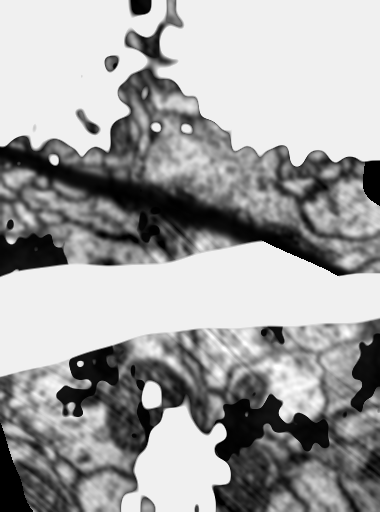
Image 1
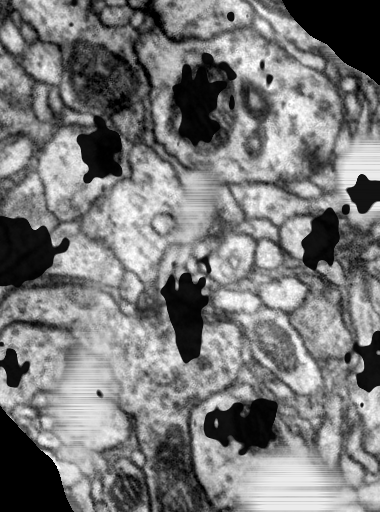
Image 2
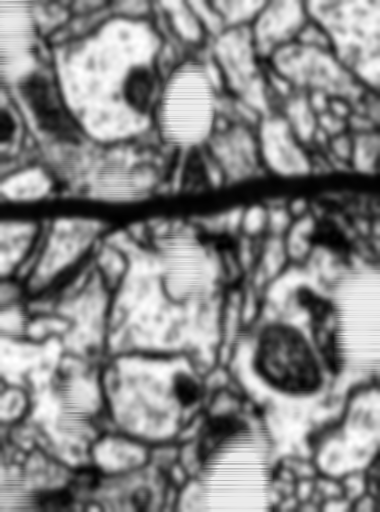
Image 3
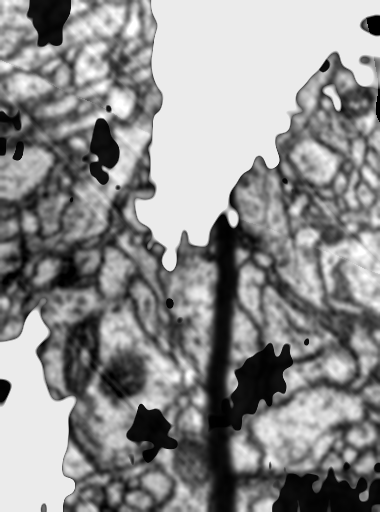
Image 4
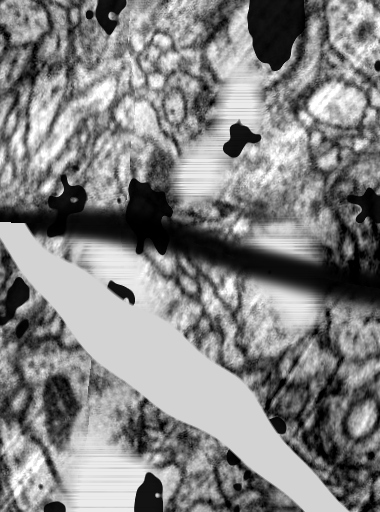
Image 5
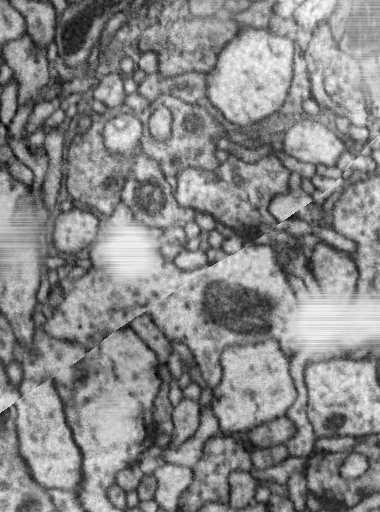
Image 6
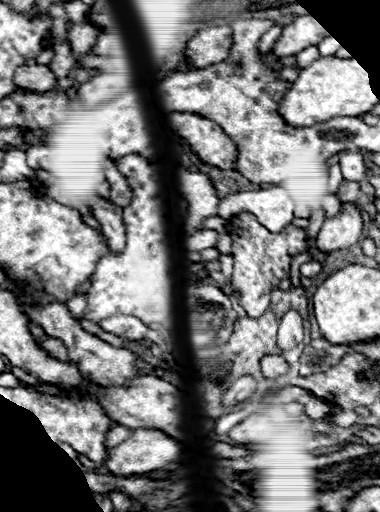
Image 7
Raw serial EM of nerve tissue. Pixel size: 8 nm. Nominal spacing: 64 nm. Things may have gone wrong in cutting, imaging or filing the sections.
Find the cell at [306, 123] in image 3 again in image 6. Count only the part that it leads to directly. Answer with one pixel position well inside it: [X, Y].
[30, 65]

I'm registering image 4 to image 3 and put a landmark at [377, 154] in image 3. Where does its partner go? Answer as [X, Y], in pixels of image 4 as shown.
[34, 124]

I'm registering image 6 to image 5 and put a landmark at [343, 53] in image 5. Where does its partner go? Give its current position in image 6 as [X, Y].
[322, 100]

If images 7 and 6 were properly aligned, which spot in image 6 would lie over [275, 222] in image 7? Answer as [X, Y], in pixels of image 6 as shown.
[276, 198]

